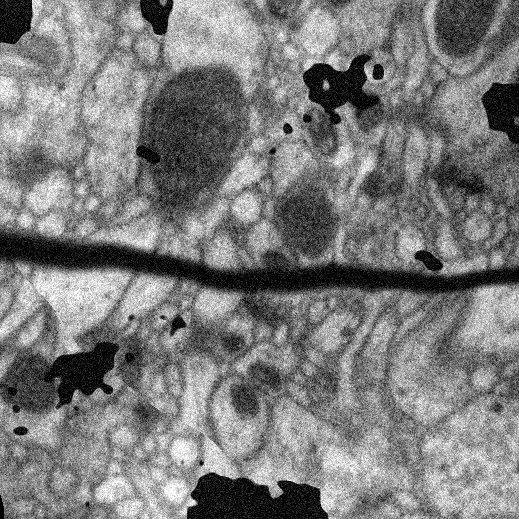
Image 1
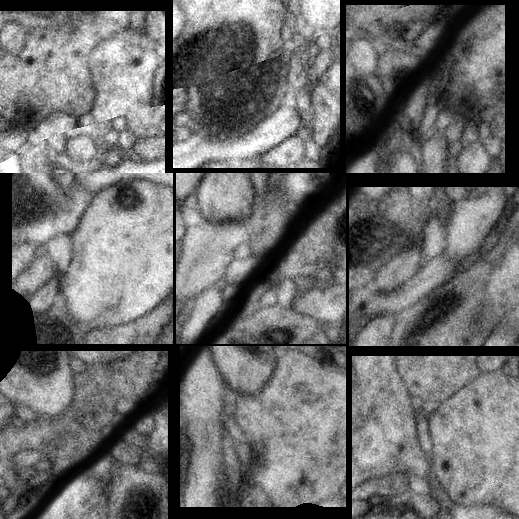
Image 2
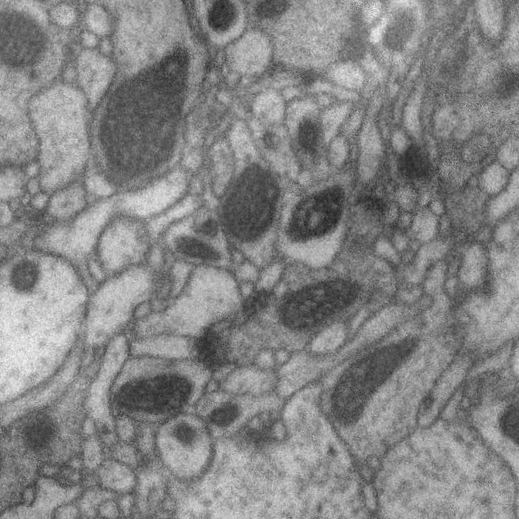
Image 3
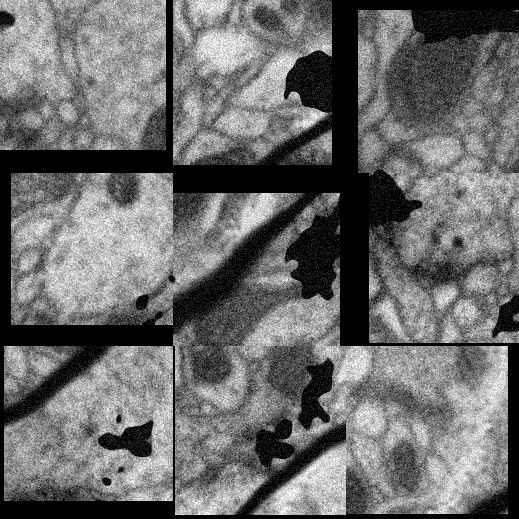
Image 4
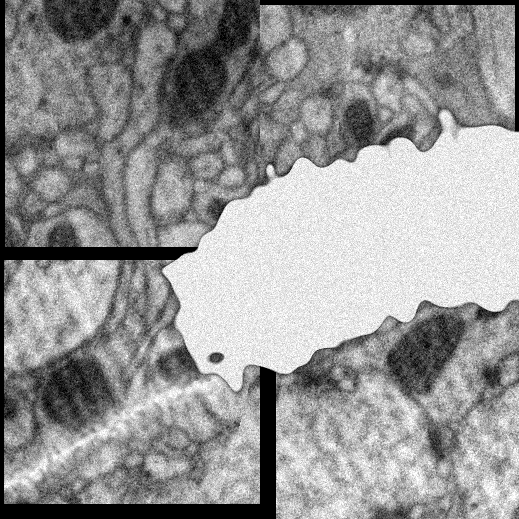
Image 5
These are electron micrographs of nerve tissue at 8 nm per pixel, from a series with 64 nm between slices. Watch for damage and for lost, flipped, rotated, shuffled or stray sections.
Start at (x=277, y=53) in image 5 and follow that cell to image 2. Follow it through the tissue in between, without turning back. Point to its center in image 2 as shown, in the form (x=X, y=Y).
(x=326, y=8)

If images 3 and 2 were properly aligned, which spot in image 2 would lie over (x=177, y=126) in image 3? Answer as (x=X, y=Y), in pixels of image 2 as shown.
(x=276, y=65)

